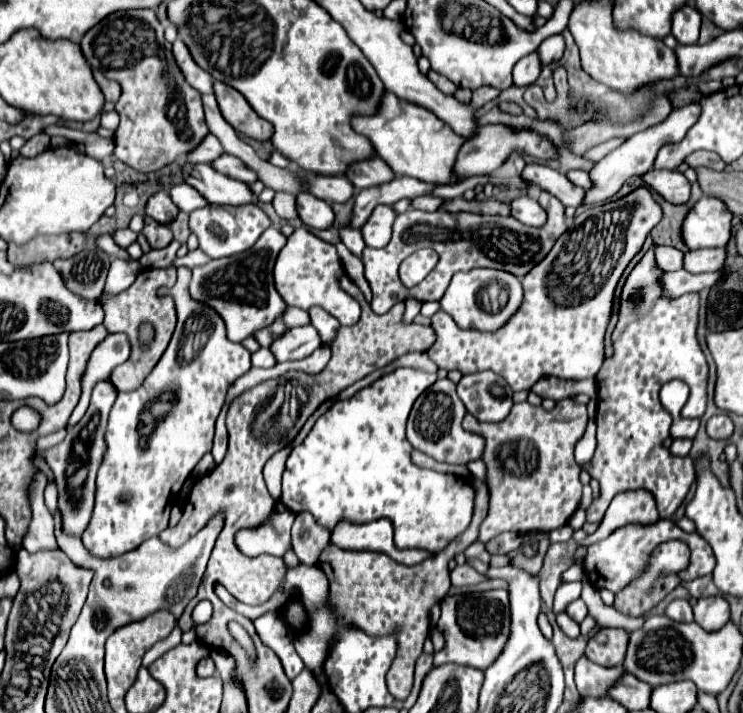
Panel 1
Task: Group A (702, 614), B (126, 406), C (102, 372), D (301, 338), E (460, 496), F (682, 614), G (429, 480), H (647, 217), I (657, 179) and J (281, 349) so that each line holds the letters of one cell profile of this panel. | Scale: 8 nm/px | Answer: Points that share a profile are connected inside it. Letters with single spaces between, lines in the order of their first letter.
A
B
C
D J
E G
F
H
I

